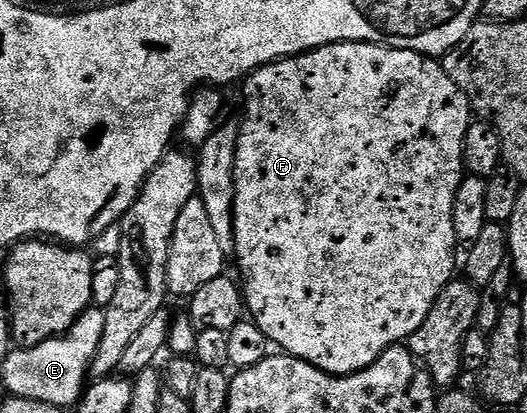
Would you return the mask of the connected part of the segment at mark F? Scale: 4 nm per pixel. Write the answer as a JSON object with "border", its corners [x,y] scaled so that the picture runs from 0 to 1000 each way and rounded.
{"border":[[[620,104],[615,114],[598,114],[594,123],[577,123],[571,133],[548,133],[543,143],[526,143],[520,153],[507,153],[491,162],[476,182],[469,184],[463,211],[463,298],[454,300],[455,329],[452,332],[452,370],[448,373],[448,407],[444,409],[444,438],[448,441],[448,475],[444,477],[444,610],[455,625],[455,666],[459,678],[459,712],[467,736],[469,760],[476,780],[488,782],[505,806],[510,833],[524,831],[533,852],[558,862],[560,869],[581,874],[603,893],[611,893],[628,908],[670,908],[674,898],[685,898],[702,886],[727,850],[738,850],[742,840],[774,826],[789,804],[818,741],[831,729],[833,712],[852,683],[861,676],[858,654],[867,654],[869,617],[865,603],[869,586],[861,554],[861,487],[869,467],[871,448],[882,433],[880,409],[880,344],[888,305],[899,293],[896,252],[890,249],[884,225],[861,206],[861,196],[844,177],[841,160],[825,140],[795,133],[784,123],[765,123],[753,114],[731,114],[725,104]]]}

